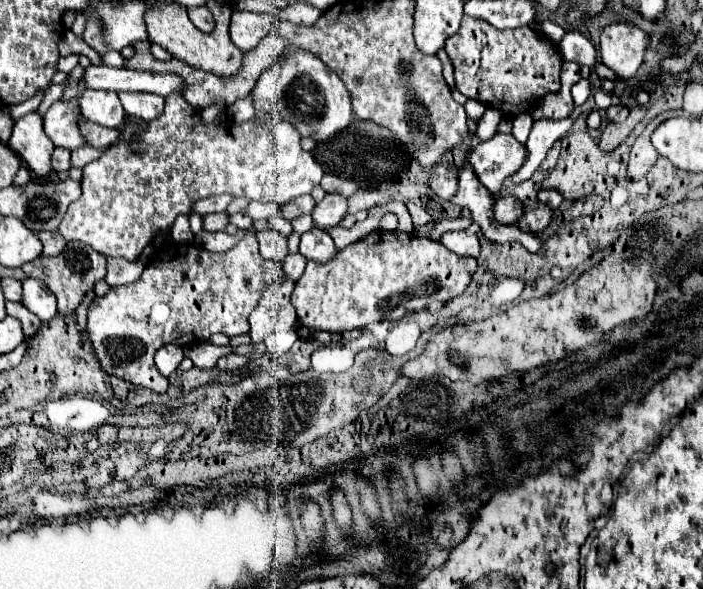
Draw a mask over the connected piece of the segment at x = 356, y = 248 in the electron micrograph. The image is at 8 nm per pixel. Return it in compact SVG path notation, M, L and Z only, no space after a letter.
M375 231L369 237L345 247L343 251L337 251L335 259L329 263L309 261L303 277L293 291L291 303L297 309L299 321L309 329L331 333L365 329L371 323L379 323L383 319L399 321L403 315L423 311L431 303L447 303L455 299L467 289L475 269L477 261L473 257L455 255L439 241L419 239L403 231Z

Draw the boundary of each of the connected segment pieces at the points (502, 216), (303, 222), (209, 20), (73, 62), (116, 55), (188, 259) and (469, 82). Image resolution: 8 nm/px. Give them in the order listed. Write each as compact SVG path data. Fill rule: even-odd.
M499 197L495 201L495 219L499 223L515 225L519 221L519 215L523 215L525 207L517 197Z
M303 215L303 217L299 217L299 219L293 219L291 223L293 223L293 229L295 229L299 235L303 235L303 233L307 233L307 231L313 229L313 219L311 219L311 215Z
M207 7L189 9L189 19L199 31L213 31L215 29L215 19Z
M71 54L67 57L60 57L57 63L59 71L70 73L79 63L79 55Z
M119 51L105 53L105 55L101 55L101 59L103 59L103 65L107 65L107 67L127 67L125 57Z
M253 235L245 237L237 247L225 253L213 253L199 245L173 245L169 249L157 251L151 257L139 281L127 287L111 287L105 297L95 297L89 307L87 335L93 343L95 355L101 361L101 367L107 373L165 395L169 381L157 371L153 363L155 353L167 343L189 347L189 343L209 341L209 337L215 333L223 333L227 337L249 333L249 313L255 309L255 303L259 303L263 287L279 279L285 279L281 263L265 259L259 253L257 239Z
M465 15L461 29L447 39L445 51L455 67L455 87L465 97L499 109L507 121L529 111L545 93L557 93L561 89L559 75L563 61L559 49L527 25L499 31L485 19Z

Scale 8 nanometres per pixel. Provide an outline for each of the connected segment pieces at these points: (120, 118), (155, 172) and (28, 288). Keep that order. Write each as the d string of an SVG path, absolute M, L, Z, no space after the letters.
M85 91L79 99L79 107L85 119L101 127L117 129L125 121L125 109L121 107L117 93L111 91Z
M175 93L165 97L163 113L149 121L145 131L139 131L133 123L125 121L119 139L103 151L97 161L83 169L83 195L69 205L67 215L59 223L59 233L65 241L87 243L101 255L135 261L157 235L171 231L179 215L191 215L195 201L229 193L283 207L301 195L309 195L319 185L321 177L321 165L311 153L303 151L301 135L291 127L291 123L267 119L263 115L245 123L223 119L205 125L199 111L191 107L181 93Z
M37 279L23 281L23 305L35 313L43 323L49 323L57 315L57 299Z

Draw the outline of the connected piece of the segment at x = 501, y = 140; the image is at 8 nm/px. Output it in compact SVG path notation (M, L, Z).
M495 133L489 141L475 145L469 151L469 163L477 179L489 189L499 191L503 181L515 175L527 159L527 147L513 135Z

